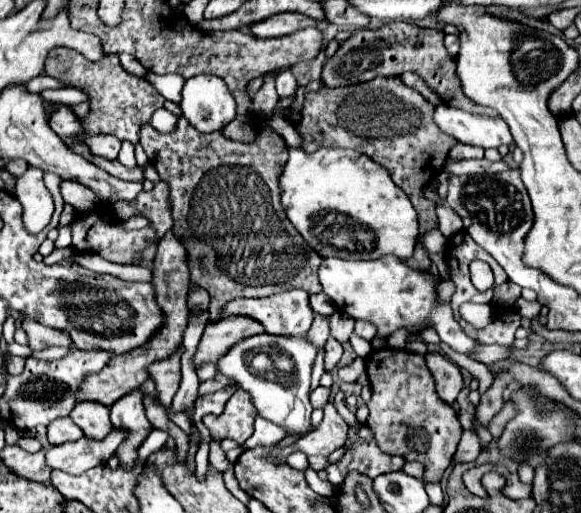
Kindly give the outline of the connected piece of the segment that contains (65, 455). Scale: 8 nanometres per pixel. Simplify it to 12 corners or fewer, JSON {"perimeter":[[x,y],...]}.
{"perimeter":[[125,430],[103,440],[81,438],[47,450],[47,464],[83,474],[107,462]]}

